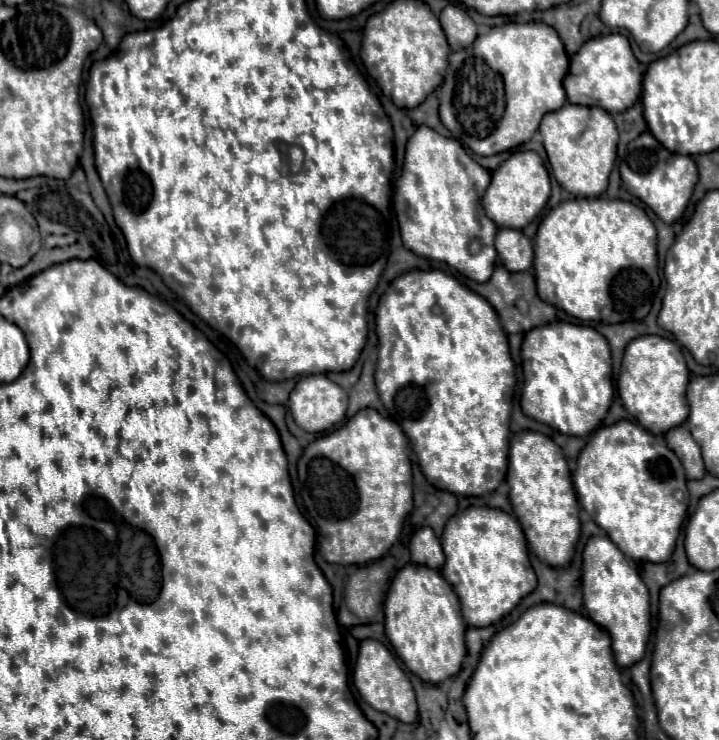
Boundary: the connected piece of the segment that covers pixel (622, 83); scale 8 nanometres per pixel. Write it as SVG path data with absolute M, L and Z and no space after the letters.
M612 33L586 41L570 59L568 77L564 77L564 89L568 101L576 105L596 105L608 113L622 113L630 109L642 91L642 69L630 49L628 39L620 33Z

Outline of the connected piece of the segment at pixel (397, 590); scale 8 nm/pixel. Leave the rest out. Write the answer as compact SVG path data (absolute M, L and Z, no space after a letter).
M406 565L396 573L384 603L386 637L404 665L424 683L446 681L462 669L466 657L466 623L460 615L460 601L436 569Z

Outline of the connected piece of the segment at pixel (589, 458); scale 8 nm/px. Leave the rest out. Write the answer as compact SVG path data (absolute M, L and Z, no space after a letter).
M618 421L612 427L600 427L592 433L588 445L578 457L578 467L574 471L574 487L580 505L586 513L608 533L608 537L618 545L618 549L634 561L664 563L676 549L676 539L680 525L688 509L688 487L684 477L684 467L672 449L668 449L664 437L654 437L638 423Z

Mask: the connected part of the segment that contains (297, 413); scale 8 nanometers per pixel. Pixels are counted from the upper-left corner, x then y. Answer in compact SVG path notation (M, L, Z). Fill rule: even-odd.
M306 375L296 383L294 391L290 393L288 407L300 429L308 433L320 433L344 419L346 407L348 407L348 395L340 385L330 381L326 375Z

